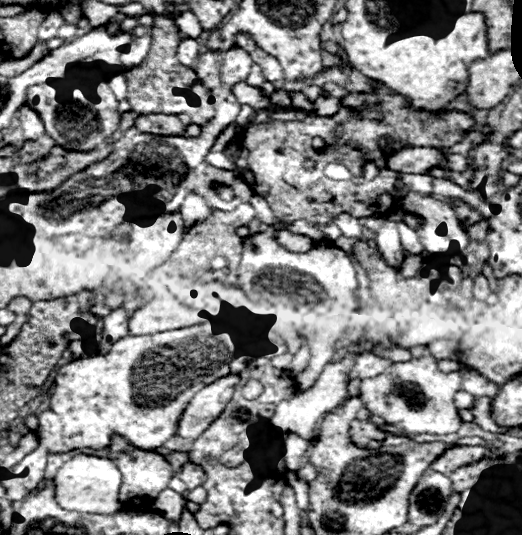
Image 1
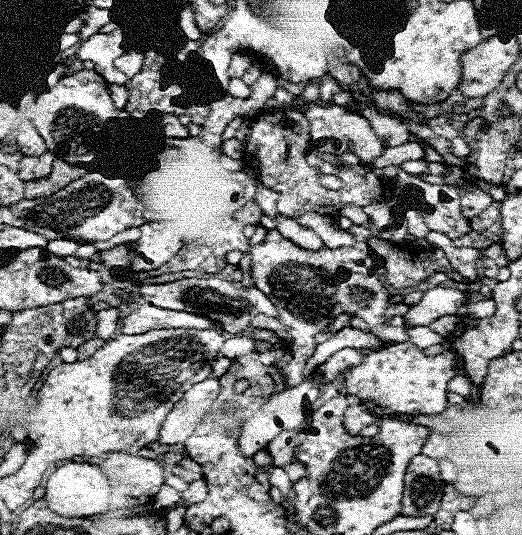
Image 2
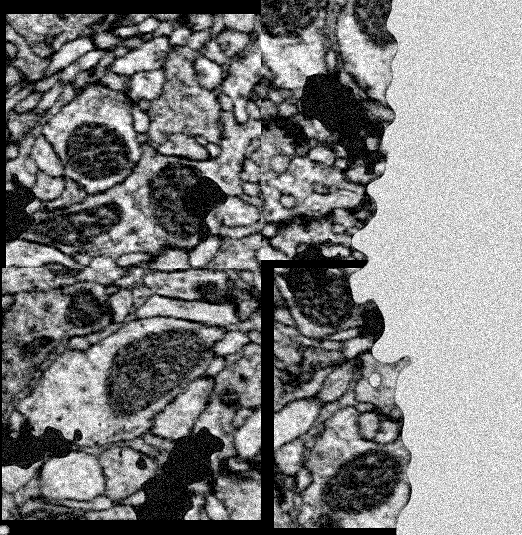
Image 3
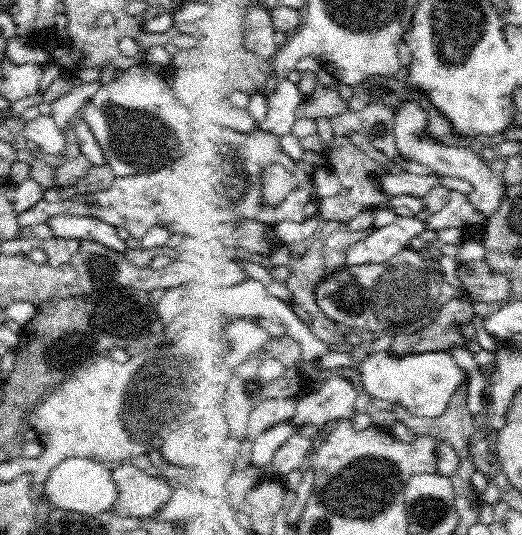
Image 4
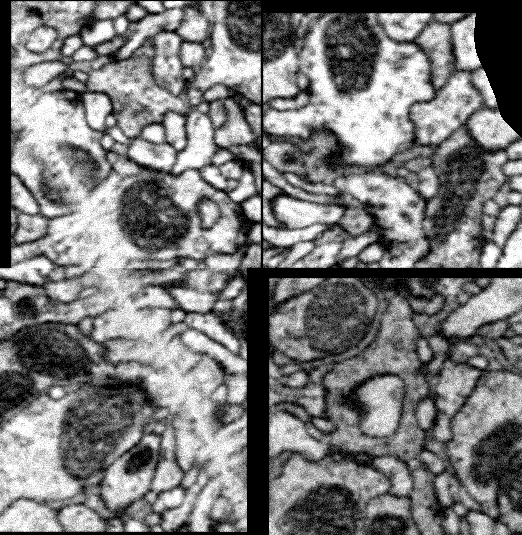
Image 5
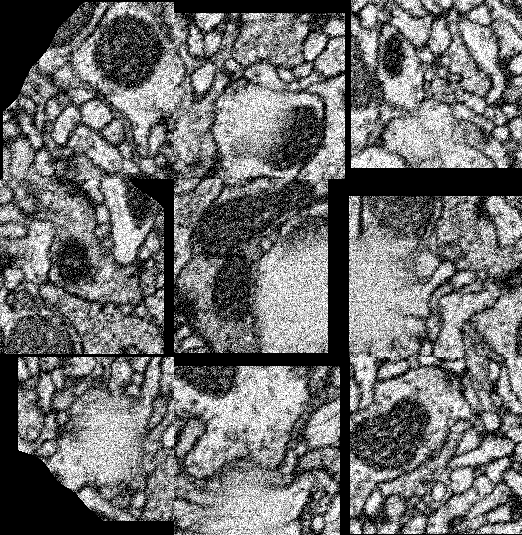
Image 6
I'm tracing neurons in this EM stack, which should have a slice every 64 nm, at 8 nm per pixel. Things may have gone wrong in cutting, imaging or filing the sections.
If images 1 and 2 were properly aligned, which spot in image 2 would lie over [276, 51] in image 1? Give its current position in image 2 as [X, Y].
[273, 47]

